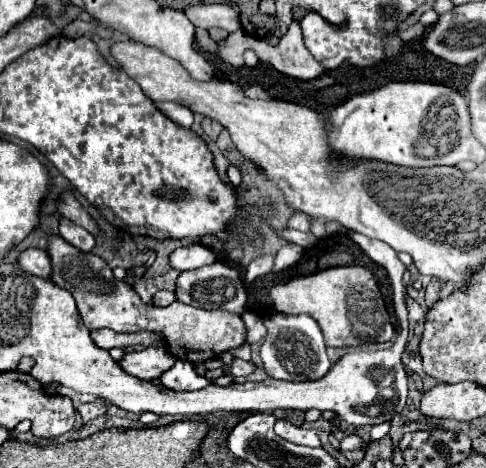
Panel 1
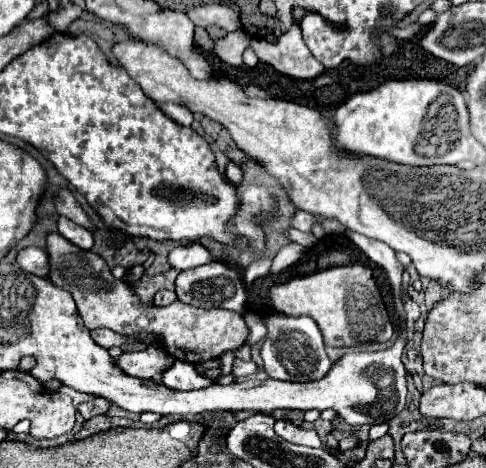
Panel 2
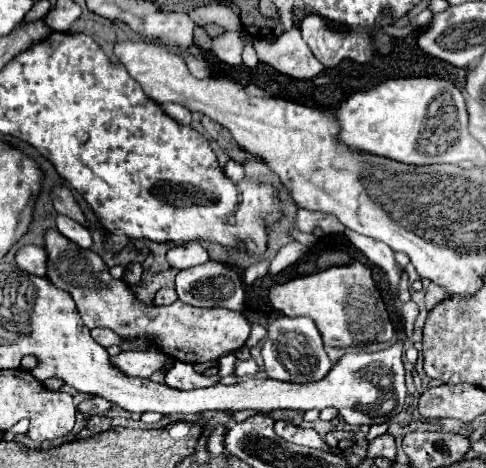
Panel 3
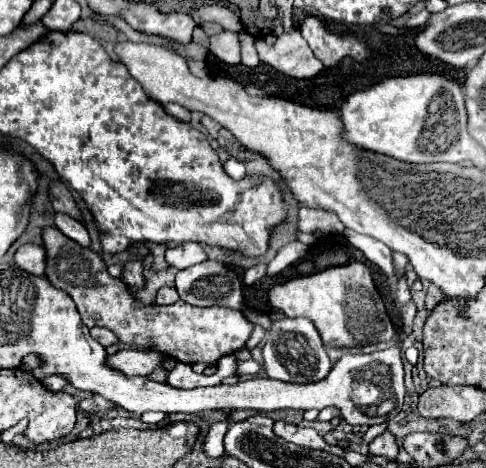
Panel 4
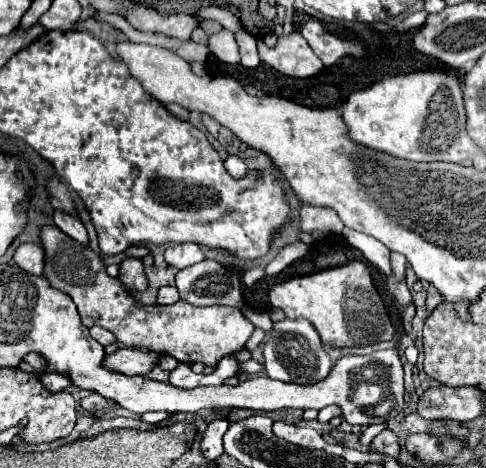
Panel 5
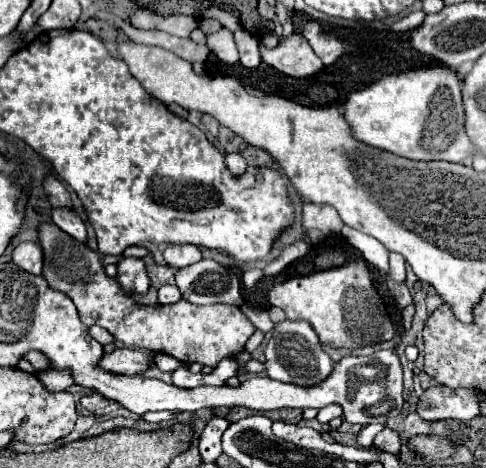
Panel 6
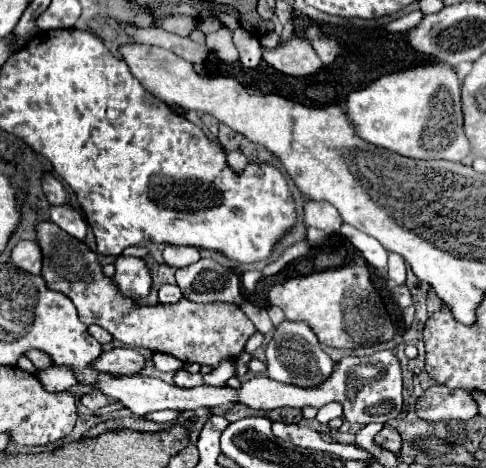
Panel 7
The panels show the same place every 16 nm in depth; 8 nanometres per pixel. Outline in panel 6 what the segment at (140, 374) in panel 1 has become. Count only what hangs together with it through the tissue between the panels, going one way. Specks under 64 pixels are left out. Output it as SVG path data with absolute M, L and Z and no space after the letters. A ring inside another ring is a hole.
M116 348L112 352L104 352L100 358L100 370L112 372L112 374L142 374L148 368L148 362L152 362L152 356L144 356L136 348Z

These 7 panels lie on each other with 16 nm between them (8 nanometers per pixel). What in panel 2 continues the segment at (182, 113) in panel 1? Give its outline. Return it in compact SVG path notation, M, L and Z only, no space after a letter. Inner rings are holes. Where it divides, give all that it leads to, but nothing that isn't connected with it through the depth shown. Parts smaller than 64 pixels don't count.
M166 102L166 104L158 104L162 108L162 112L166 116L170 116L172 120L176 120L178 124L182 126L190 126L192 124L192 112L180 104L172 104L172 102Z

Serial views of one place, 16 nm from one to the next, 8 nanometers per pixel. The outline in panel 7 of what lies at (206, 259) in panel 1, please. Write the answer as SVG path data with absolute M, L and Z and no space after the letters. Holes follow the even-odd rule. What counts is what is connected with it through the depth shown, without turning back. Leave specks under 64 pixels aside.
M166 246L162 250L162 258L168 266L182 268L182 266L188 266L188 264L200 260L200 250L192 248L192 246Z

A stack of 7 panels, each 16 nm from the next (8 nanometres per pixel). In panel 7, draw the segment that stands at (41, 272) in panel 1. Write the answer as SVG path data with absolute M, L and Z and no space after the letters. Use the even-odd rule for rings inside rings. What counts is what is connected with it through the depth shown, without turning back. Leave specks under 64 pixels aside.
M20 240L14 248L12 248L12 254L10 254L10 260L30 272L30 274L40 274L42 270L42 252L38 248L36 242L28 242L28 240Z

